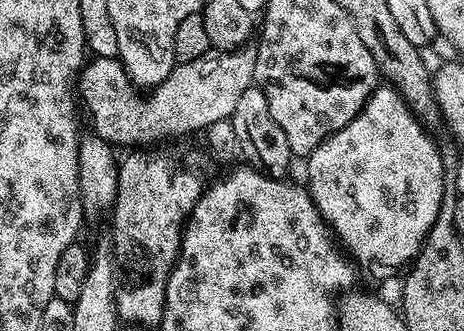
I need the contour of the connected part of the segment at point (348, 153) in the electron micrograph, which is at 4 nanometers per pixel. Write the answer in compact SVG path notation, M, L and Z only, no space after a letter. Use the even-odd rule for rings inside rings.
M379 85L356 119L306 156L307 194L356 268L360 272L368 271L375 279L387 279L394 271L402 272L414 263L430 227L437 220L443 193L443 171L436 140L429 136L428 129L420 124L395 88Z

